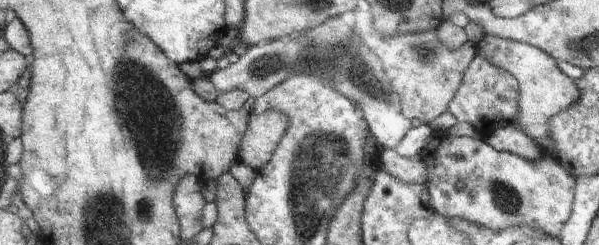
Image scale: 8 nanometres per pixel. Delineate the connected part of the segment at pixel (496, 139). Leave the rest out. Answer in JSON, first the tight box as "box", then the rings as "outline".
{"box":[483,126,546,160],"outline":[[[513,126],[499,128],[499,130],[495,130],[493,134],[489,134],[483,140],[497,150],[517,154],[517,156],[521,156],[525,160],[537,160],[546,153],[535,142],[535,138],[529,138],[522,130],[517,130]]]}

